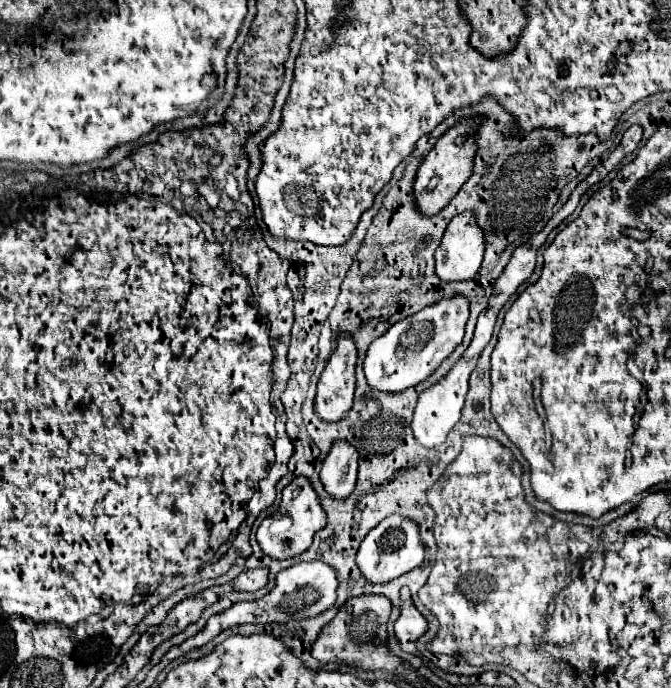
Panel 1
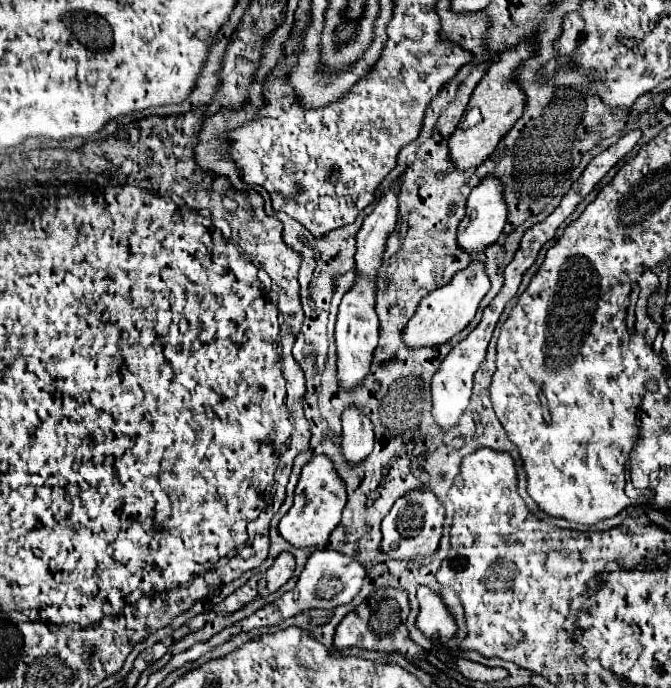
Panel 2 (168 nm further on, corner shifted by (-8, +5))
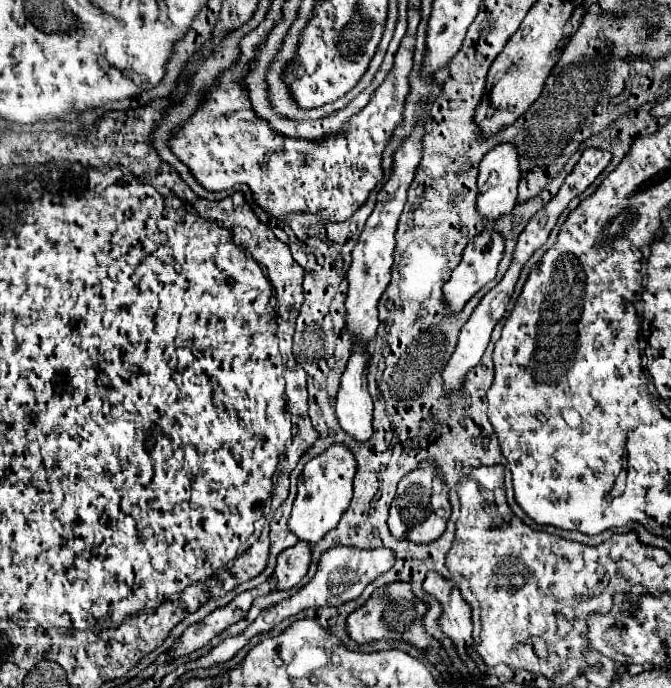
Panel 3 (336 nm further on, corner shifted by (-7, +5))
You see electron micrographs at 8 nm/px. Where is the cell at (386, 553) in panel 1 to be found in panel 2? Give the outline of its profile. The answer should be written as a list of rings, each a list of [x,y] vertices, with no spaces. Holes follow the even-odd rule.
[[[414,489],[402,495],[382,521],[382,551],[390,559],[406,559],[414,555],[430,555],[438,549],[444,525],[444,507],[428,489]]]

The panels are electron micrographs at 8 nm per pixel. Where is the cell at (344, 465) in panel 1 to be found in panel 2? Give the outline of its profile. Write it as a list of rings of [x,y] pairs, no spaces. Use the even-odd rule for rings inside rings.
[[[354,405],[342,413],[342,453],[350,463],[366,459],[374,445],[374,425],[372,421]]]

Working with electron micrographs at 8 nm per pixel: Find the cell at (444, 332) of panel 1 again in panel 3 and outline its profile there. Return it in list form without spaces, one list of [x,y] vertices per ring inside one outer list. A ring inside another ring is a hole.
[[[491,227],[485,229],[483,233],[479,233],[475,239],[469,241],[469,245],[463,251],[463,259],[461,263],[453,269],[451,279],[443,285],[443,303],[445,303],[445,313],[459,313],[469,299],[489,281],[495,279],[497,273],[497,265],[503,259],[503,239],[497,231],[493,231]]]

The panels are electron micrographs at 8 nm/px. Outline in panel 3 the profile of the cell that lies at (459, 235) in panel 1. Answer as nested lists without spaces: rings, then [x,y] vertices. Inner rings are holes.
[[[501,143],[495,149],[491,149],[481,165],[479,165],[479,179],[477,179],[477,213],[493,223],[499,217],[507,215],[513,211],[513,207],[517,205],[517,183],[519,183],[519,163],[517,163],[517,151],[515,145],[511,143]]]

